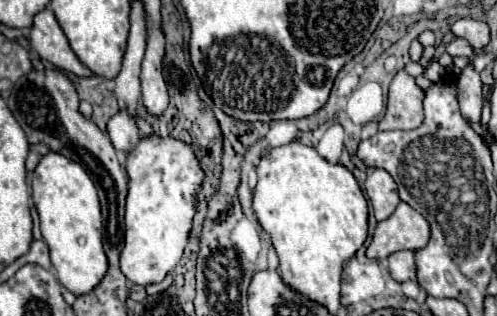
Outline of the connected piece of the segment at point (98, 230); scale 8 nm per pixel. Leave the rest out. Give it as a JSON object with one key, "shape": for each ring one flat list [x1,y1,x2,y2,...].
{"shape":[[47,153,33,171,31,187,41,219,41,233,51,251,51,263,59,283,75,295,91,293,107,273,101,209,93,181,79,163,59,153]]}

